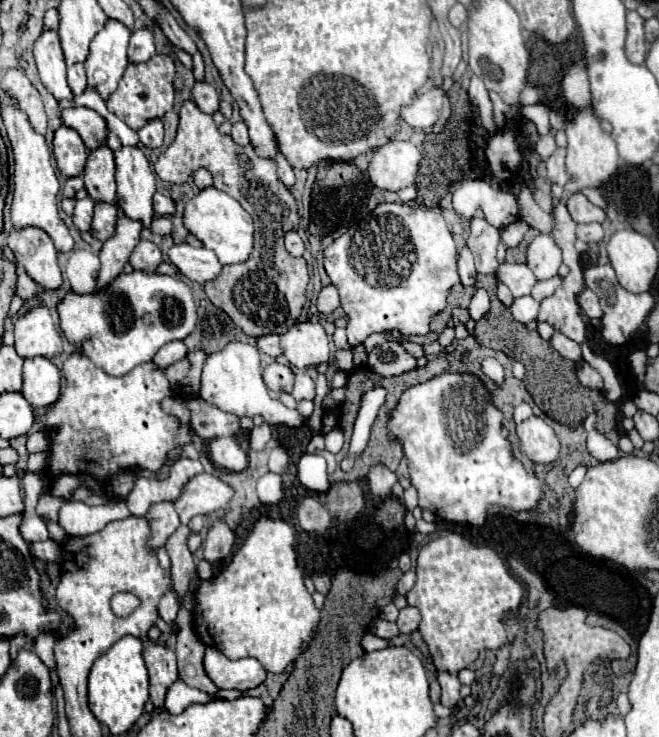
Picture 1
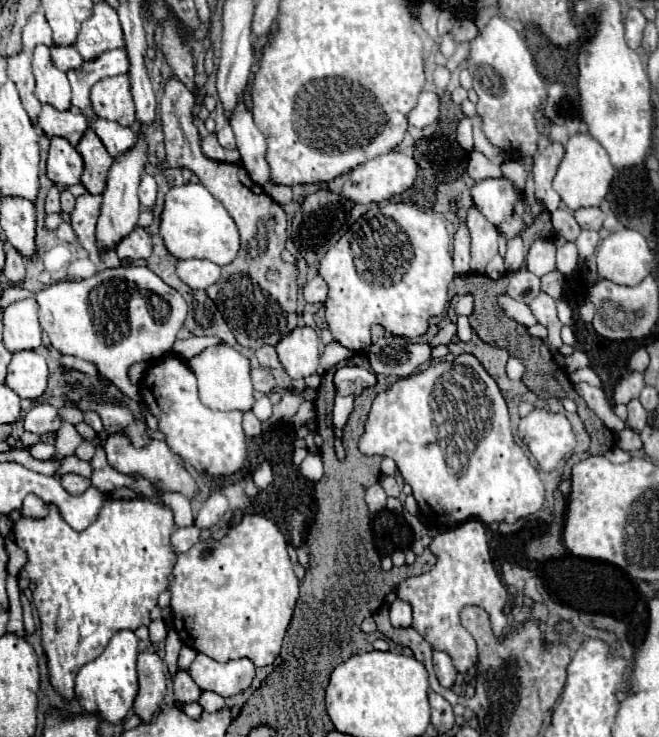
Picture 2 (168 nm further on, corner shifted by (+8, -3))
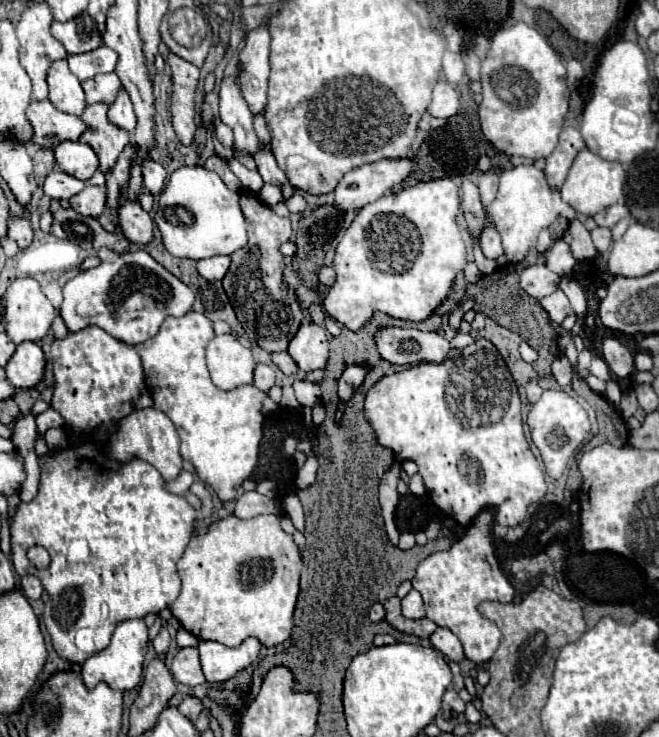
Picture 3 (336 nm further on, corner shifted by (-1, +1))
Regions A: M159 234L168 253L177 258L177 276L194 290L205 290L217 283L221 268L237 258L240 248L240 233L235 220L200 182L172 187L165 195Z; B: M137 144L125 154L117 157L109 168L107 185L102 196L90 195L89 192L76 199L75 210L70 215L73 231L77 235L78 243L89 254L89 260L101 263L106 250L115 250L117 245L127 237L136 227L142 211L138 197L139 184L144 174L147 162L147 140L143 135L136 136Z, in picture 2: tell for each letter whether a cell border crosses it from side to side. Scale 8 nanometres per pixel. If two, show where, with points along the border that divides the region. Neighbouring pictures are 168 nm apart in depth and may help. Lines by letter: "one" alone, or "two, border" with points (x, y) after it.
A: two, border (177, 260), (179, 258), (207, 258), (220, 268)
B: two, border (102, 196), (95, 226), (95, 246), (101, 258)

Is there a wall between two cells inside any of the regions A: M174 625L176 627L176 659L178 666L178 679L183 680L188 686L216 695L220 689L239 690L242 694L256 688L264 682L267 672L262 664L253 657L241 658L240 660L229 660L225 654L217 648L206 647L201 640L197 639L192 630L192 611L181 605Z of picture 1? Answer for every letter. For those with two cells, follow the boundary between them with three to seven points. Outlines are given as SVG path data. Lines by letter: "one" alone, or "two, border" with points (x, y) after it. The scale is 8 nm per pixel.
A: two, border (206, 647), (202, 657), (202, 668), (219, 689)

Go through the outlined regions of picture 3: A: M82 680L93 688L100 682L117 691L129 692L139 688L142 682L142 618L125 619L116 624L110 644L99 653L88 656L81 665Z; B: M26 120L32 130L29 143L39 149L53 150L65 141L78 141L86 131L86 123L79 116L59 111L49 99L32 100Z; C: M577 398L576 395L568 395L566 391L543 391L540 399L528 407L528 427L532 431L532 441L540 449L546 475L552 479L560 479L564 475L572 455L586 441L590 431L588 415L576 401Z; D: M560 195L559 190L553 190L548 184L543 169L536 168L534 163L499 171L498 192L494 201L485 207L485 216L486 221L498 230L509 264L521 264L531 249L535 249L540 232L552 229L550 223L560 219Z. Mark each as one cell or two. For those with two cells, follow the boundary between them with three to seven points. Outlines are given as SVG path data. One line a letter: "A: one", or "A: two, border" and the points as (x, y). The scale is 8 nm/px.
A: one
B: one
C: one
D: one

